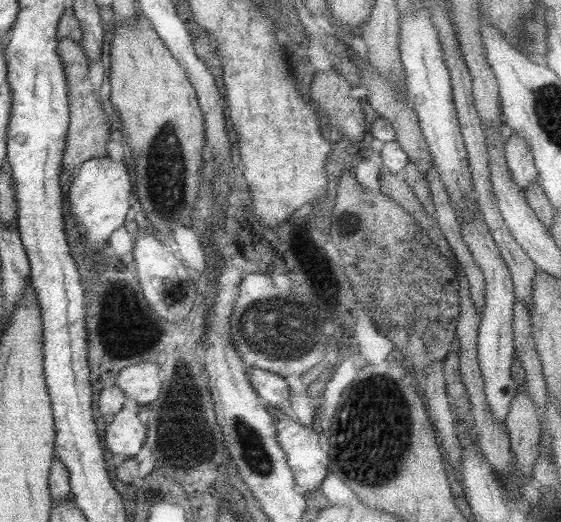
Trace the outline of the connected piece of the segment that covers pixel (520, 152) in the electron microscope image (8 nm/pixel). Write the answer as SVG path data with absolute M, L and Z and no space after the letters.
M510 134L503 143L503 156L512 182L524 190L536 180L532 155L521 137Z

